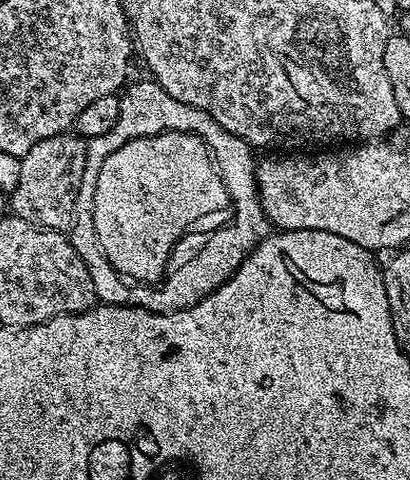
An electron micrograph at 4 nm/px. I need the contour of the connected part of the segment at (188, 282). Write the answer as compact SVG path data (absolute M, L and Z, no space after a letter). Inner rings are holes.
M144 77L140 83L128 82L119 95L119 104L121 105L121 113L117 117L117 125L113 125L113 129L109 129L109 133L101 133L101 137L87 140L85 177L81 177L81 189L77 189L75 220L71 222L69 238L73 249L77 249L77 257L81 257L81 261L85 261L85 269L89 269L89 277L93 277L95 297L100 304L109 307L136 307L137 309L147 309L149 313L165 313L166 315L177 313L181 309L189 309L193 305L197 305L202 299L209 297L209 293L213 293L218 287L225 285L225 281L229 281L231 274L239 270L240 265L250 255L251 250L272 234L273 224L267 219L265 209L261 205L259 186L255 180L257 155L250 143L246 143L241 137L229 133L229 129L221 129L221 125L217 125L217 121L213 121L213 117L209 117L209 113L205 113L201 109L193 109L193 105L185 105L185 101L177 101L177 97L165 93L165 89L161 89L161 85L150 78ZM162 131L184 131L202 139L210 147L211 157L215 160L215 168L219 170L219 176L227 190L230 210L235 210L235 216L232 217L228 227L217 228L212 233L211 240L192 259L185 260L175 272L172 270L158 285L148 285L128 281L121 277L119 270L108 261L103 250L99 248L97 233L93 229L93 189L97 189L97 173L101 173L101 165L105 165L105 157L109 157L109 153L121 149L121 145L125 145L129 141L150 135L160 135Z

